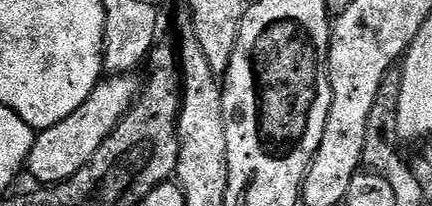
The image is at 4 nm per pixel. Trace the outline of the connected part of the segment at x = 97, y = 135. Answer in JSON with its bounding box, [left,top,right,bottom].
[25,74,141,185]

